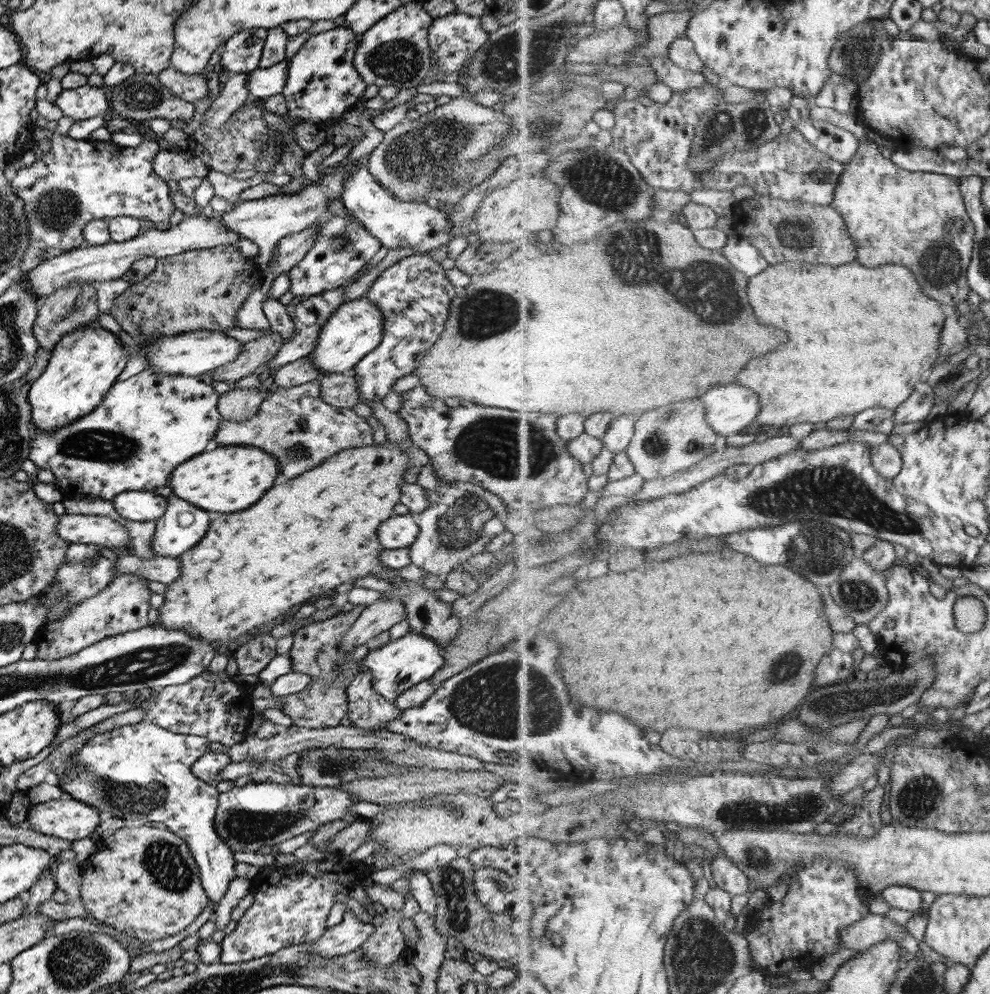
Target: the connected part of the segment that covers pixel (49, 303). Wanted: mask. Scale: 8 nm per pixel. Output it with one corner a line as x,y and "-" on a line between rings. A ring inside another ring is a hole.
74,282
74,284
58,288
40,302
32,320
31,333
37,341
38,348
50,352
57,341
63,338
65,334
80,326
93,323
99,314
95,285
92,282

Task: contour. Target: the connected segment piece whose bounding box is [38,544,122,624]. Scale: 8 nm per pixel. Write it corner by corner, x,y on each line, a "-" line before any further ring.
70,544
64,556
64,562
56,569
54,579
38,596
38,599
48,608
43,624
60,619
75,603
95,596
101,589
104,589
107,583
110,583
110,580
116,576
114,564
119,552
122,553
104,546

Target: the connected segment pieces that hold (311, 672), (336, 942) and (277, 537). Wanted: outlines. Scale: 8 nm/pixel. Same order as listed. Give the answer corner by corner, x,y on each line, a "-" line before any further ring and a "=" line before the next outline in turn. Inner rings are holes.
356,604
349,612
339,613
323,621
303,625
291,632
293,642
286,653
290,660
290,670
292,673
307,675
313,681
305,690
281,697
283,706
280,711
291,719
293,727
325,729
338,726
340,720
346,715
345,687
339,682
335,668
352,660
352,652
344,653
338,647
338,642
364,608
365,604
=
346,913
341,922
327,927
325,932
313,942
307,943
310,946
310,953
319,953
325,960
338,957
352,950
357,949
367,937
373,932
371,922
363,923
356,919
353,914
=
385,440
382,444
376,444
373,442
369,446
346,448
345,450
340,450
337,454
330,456
321,464
310,468
309,471
303,472
303,475
297,476
293,479
279,480
276,484
269,487
259,497
259,500
256,500
251,506
244,508
243,510
227,513
221,512
212,515
210,523
208,524
208,529
199,539
199,542
178,556
180,564
179,576
176,580
166,584
166,587
162,592
163,601
160,608
157,608
157,612
160,612
160,618
157,618
156,624
160,624
163,628
168,628
169,630
182,630
183,632
186,632
186,634
194,636
194,638
204,640
204,642
216,642
218,646
227,646
227,644
231,644
233,640
237,640
242,634
247,634
251,628
255,628
255,626
259,626
259,624
265,624
265,622
270,622
278,614
283,614
287,608
297,606
297,604
301,604
301,602
305,603
305,600
307,600
308,597
323,594
325,590
333,590
338,584
343,584
343,582
347,582
347,580
354,580
369,575
387,580
394,584
390,593
392,596
399,596
405,604
405,620
408,627
413,632
431,637
440,650
439,654
442,656
444,648
456,635
460,625
460,619
454,615
450,603
436,599
436,596
431,589
425,589
423,586
413,586
404,578
393,575
391,570
386,566
380,565
382,562
378,557
383,548
379,544
375,532
379,523
387,520
391,516
391,509
399,503
399,487
401,486
401,483
404,483
402,475
405,474
405,471
407,470
405,468
410,465
407,456
402,453
398,442
389,442
388,440

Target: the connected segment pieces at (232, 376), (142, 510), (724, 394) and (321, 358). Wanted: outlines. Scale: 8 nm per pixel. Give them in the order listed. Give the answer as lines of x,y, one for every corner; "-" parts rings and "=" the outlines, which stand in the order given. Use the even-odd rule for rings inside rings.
267,330
263,337
242,344
241,352
231,362
210,371
211,378
229,384
252,373
259,373
282,344
277,333
=
153,490
120,492
110,500
110,503
116,514
125,520
133,522
156,521
167,506
166,497
155,494
=
739,384
715,386
703,396
703,402
707,409
707,422
721,436
754,430
755,420
762,411
759,395
=
363,296
343,301
324,322
314,350
309,356
321,374
350,372
356,362
371,352
381,341
382,314
379,307

